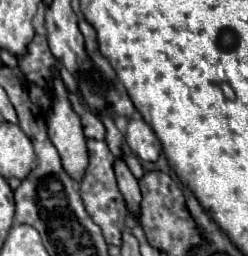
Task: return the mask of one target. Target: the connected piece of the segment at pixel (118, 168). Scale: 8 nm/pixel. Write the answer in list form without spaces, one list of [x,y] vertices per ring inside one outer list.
[[[116,157],[114,161],[114,171],[116,171],[116,179],[118,179],[118,187],[126,199],[126,205],[134,211],[134,215],[138,215],[138,203],[140,203],[140,187],[136,177],[132,175],[132,171],[128,169],[128,165],[124,163],[122,157]]]

